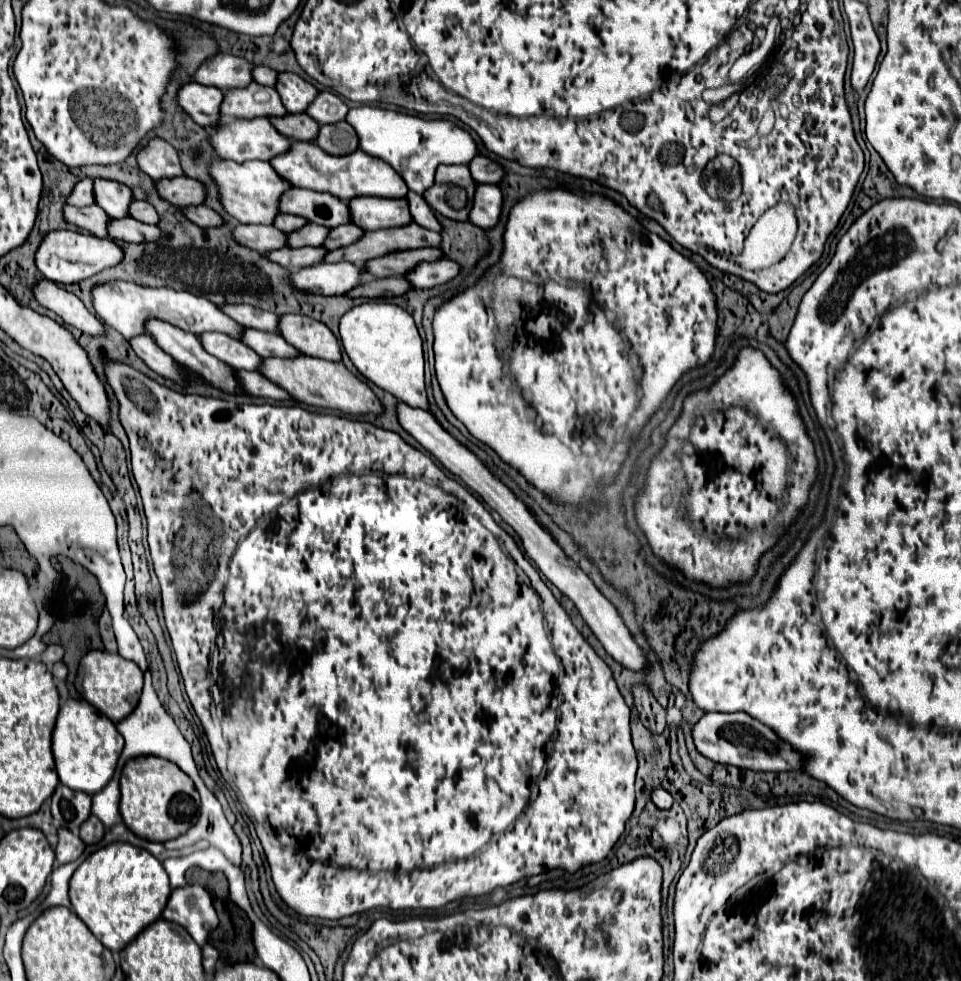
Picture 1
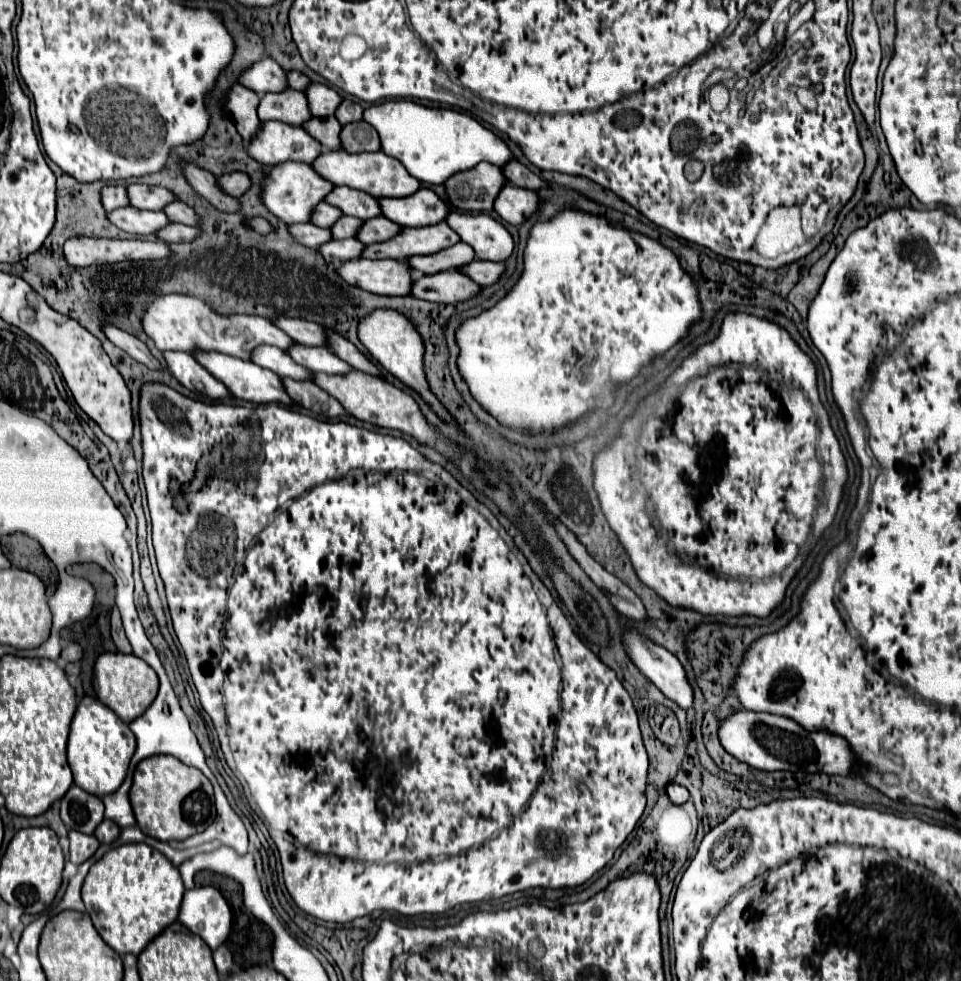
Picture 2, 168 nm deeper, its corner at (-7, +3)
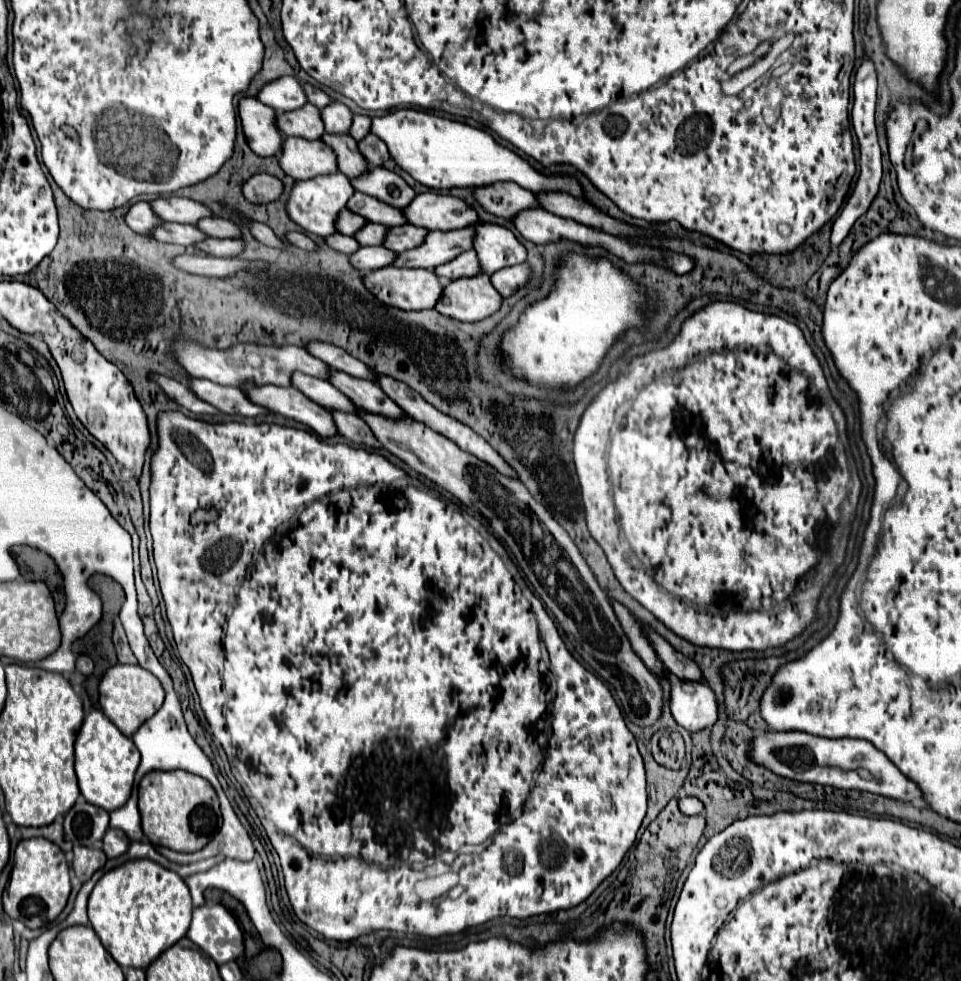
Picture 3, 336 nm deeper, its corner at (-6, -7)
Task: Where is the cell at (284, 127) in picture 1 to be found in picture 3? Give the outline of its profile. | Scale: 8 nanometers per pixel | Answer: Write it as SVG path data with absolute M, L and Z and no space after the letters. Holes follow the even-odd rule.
M324 133L320 137L326 145L330 145L330 149L336 153L336 159L338 159L338 169L346 175L346 177L358 177L362 175L368 165L364 161L364 157L360 155L358 147L356 147L356 141L346 133L346 135L330 135L330 133Z

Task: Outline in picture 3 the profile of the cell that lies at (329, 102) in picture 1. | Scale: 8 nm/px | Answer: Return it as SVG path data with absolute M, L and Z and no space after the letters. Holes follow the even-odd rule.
M354 115L348 133L350 133L356 141L360 141L368 131L370 131L370 117L368 117L368 115Z

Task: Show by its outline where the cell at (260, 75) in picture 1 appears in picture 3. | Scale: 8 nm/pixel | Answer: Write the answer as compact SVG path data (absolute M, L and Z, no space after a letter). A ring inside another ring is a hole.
M304 85L304 91L306 91L308 101L310 101L312 105L316 105L318 109L322 109L322 107L326 107L326 105L330 103L330 97L328 97L324 91L320 91L320 89L312 87L312 85Z

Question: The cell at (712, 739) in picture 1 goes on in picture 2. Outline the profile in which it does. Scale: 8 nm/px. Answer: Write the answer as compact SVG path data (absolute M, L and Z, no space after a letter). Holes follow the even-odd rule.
M739 711L719 727L721 745L747 765L763 771L809 771L809 773L827 773L827 775L853 775L855 771L855 753L851 751L845 737L825 733L825 731L807 731L789 717L765 715L755 711Z

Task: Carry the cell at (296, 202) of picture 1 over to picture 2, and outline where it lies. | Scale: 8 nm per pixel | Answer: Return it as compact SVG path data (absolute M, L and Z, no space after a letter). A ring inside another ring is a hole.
M335 187L327 195L327 203L333 203L335 207L343 209L345 215L353 215L363 221L381 215L381 205L377 197L351 187Z

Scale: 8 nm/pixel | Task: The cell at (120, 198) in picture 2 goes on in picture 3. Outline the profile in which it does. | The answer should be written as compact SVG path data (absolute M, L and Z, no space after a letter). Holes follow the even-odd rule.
M146 201L134 203L134 205L128 209L124 221L126 221L126 225L128 225L132 231L136 231L136 233L148 233L154 225L162 223L162 221L152 213L152 209L150 209L150 205L148 205Z

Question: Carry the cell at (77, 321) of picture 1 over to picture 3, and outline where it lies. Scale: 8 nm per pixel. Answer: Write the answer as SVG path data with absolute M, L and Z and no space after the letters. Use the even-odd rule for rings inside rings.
M150 375L150 377L164 389L164 393L166 393L170 399L174 399L176 403L180 403L180 405L186 407L188 411L192 411L192 413L196 413L196 415L204 415L204 413L216 415L216 413L218 413L218 411L216 411L214 407L210 407L206 401L198 399L198 397L188 389L188 385L178 383L178 381L174 381L174 379L166 377L166 375Z

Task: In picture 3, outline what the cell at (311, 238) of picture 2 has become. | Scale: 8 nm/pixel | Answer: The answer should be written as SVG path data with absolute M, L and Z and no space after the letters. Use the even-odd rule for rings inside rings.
M334 233L332 237L328 235L328 237L324 239L324 243L326 243L328 247L332 247L334 251L344 253L344 255L350 255L350 253L354 253L354 251L358 249L356 239L352 239L352 237L344 237L344 235L340 235L340 233Z

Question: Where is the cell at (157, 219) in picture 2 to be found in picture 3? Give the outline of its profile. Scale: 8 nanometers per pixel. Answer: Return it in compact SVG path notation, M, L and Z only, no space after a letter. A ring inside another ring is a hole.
M162 223L162 227L158 227L158 231L154 231L152 239L162 241L162 243L176 243L176 245L184 245L190 247L196 241L202 241L206 235L200 233L194 225L184 225L184 223Z

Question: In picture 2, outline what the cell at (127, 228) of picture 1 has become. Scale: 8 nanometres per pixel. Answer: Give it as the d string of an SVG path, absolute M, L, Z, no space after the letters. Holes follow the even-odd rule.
M171 223L165 229L161 229L157 233L159 239L165 239L169 243L181 243L181 241L193 241L199 237L199 229L197 227L189 227L189 225L179 225L179 223Z

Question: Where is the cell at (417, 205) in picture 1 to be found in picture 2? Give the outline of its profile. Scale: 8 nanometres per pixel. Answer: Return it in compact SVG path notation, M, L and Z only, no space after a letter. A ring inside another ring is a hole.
M457 213L447 217L447 223L459 233L461 241L473 247L477 259L483 261L507 261L513 253L513 237L503 223L489 213Z

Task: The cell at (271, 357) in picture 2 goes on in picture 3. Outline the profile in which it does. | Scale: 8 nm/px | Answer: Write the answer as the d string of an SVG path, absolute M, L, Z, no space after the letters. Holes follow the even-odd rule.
M294 375L294 389L302 391L308 399L316 401L322 407L330 407L330 409L338 409L344 413L354 413L356 405L342 395L336 387L332 387L328 381L322 379L314 379L308 375Z

